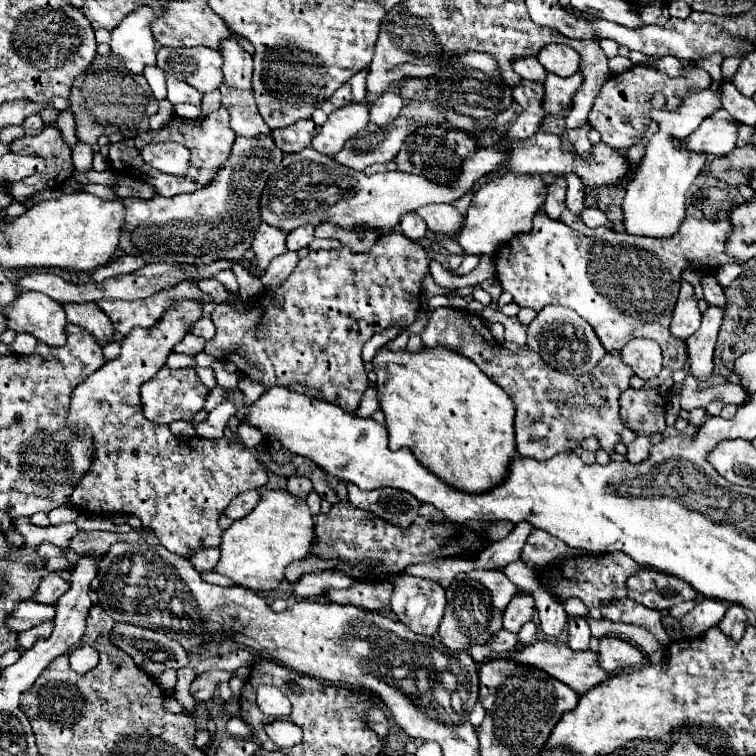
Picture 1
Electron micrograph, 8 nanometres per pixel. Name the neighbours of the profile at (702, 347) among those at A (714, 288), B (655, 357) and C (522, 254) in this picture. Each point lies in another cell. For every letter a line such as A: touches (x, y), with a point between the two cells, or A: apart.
A: touches (716, 307)
B: apart
C: touches (686, 351)

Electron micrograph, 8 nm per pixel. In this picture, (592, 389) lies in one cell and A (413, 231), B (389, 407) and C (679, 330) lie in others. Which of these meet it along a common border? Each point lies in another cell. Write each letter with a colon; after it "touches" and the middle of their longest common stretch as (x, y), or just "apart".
A: apart
B: touches (490, 380)
C: apart

